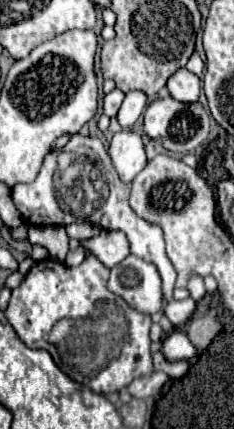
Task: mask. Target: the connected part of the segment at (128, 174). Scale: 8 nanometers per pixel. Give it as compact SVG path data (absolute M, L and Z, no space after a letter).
M122 130L116 132L112 142L110 142L110 156L112 156L112 164L120 176L122 182L130 184L134 180L134 176L144 170L146 166L146 152L144 152L144 144L140 134L130 132L130 130Z

